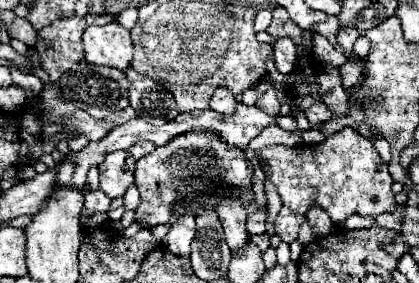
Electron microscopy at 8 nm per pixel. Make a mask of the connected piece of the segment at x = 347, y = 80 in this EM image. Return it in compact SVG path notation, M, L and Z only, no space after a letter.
M346 61L346 63L340 67L340 75L342 75L342 87L344 87L344 89L350 89L352 85L356 85L356 81L362 79L364 71L362 71L362 65L352 63L352 61Z

